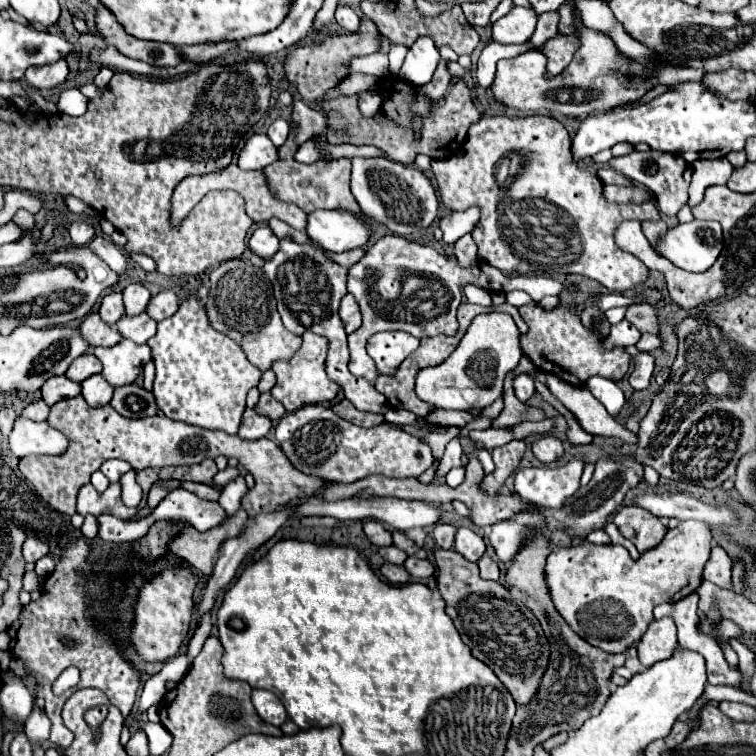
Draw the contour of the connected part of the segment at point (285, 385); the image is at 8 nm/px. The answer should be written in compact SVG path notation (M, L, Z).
M305 333L299 351L289 361L277 361L273 371L277 375L277 383L271 389L271 395L283 403L287 411L297 411L309 403L329 403L337 397L339 385L333 383L325 373L325 355L327 355L327 339L315 333Z

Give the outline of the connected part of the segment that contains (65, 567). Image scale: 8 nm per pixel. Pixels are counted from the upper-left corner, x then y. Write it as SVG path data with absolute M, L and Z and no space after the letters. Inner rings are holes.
M73 543L63 553L63 559L57 563L55 571L45 579L41 599L23 607L19 621L7 629L11 637L11 645L9 645L11 655L27 665L27 675L21 677L21 681L27 685L31 695L45 699L45 713L53 723L49 741L61 747L69 747L74 740L73 733L67 735L67 727L63 725L61 719L61 709L73 691L81 687L97 687L109 697L113 705L133 707L139 689L139 677L141 677L139 671L133 669L125 661L125 657L121 657L121 651L115 647L113 639L109 639L103 631L97 631L95 625L85 625L85 589L81 583L83 577L89 575L89 569L85 565L87 549L89 549L87 543ZM55 625L59 625L59 629L55 629ZM61 637L73 637L73 645L61 643ZM69 665L79 667L81 671L79 685L62 696L53 695L51 683Z

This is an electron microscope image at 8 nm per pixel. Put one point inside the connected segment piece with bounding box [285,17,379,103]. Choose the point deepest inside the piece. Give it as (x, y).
(314, 69)

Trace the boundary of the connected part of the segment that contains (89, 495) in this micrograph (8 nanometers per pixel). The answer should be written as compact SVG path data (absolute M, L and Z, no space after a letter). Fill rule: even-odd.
M91 483L83 485L77 493L77 513L79 515L101 515L101 513L109 513L109 515L115 515L115 517L121 517L121 513L127 513L127 519L133 517L137 513L139 507L135 509L127 509L123 503L121 503L121 487L119 483L115 485L109 485L103 493L97 493L93 489Z

